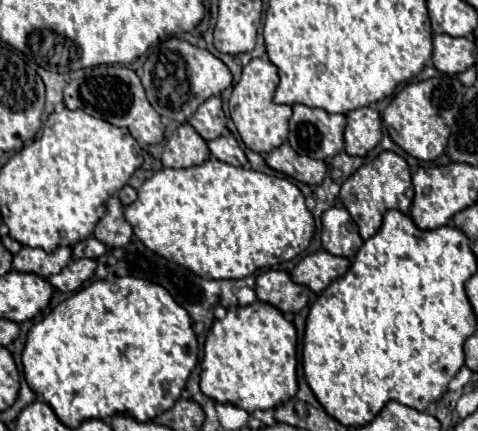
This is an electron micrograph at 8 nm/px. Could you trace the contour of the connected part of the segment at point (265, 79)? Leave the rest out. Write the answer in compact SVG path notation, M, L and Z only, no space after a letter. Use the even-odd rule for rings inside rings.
M252 59L244 71L240 81L234 85L230 97L230 115L238 133L246 147L256 153L270 153L272 149L280 147L288 139L288 121L292 117L290 105L276 105L272 101L274 91L278 85L278 67L268 59Z

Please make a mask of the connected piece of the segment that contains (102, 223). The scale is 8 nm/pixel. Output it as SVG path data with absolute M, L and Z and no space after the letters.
M114 195L106 203L106 215L98 221L94 237L108 247L126 247L132 239L132 225L124 219L124 207Z

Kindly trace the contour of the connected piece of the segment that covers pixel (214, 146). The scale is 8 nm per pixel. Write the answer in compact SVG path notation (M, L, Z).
M224 133L218 139L208 141L208 149L210 149L212 157L216 157L216 159L220 159L224 163L240 165L240 167L244 167L248 163L248 159L246 159L242 147L238 145L236 137L230 135L230 133Z

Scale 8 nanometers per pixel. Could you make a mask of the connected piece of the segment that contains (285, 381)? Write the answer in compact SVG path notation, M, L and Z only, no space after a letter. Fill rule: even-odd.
M256 301L246 307L232 307L228 315L220 321L214 321L206 345L204 345L204 359L202 359L202 375L200 375L200 389L204 395L218 403L232 403L236 407L254 413L258 409L272 409L278 403L292 399L298 391L296 379L296 327L282 315L280 309L272 307L270 303Z

